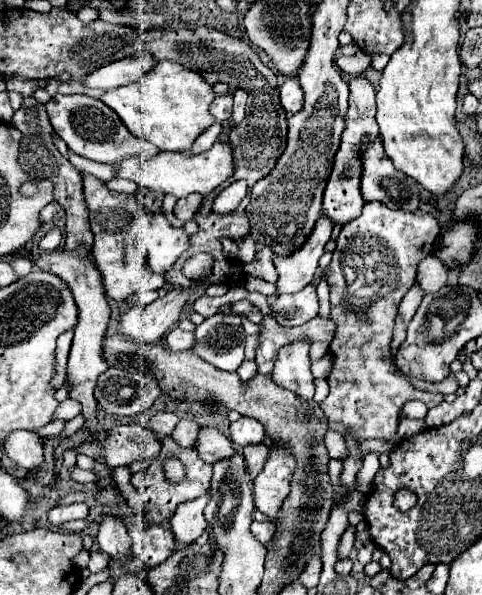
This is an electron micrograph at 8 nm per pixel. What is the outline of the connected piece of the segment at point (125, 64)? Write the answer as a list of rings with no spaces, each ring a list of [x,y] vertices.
[[[136,52],[130,58],[110,62],[102,68],[96,68],[96,70],[88,72],[86,76],[82,76],[82,84],[86,88],[102,88],[102,90],[126,86],[130,82],[140,80],[154,64],[156,62],[150,56],[150,52]]]

